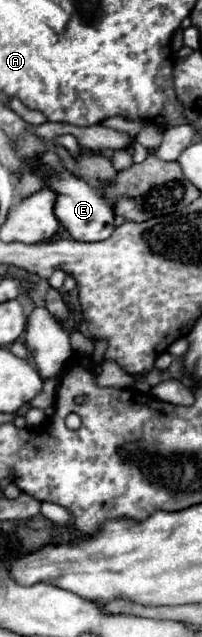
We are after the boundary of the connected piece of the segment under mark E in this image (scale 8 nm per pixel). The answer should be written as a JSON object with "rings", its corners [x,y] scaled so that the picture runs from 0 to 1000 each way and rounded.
{"rings":[[[262,234],[252,240],[233,240],[233,246],[213,246],[213,259],[233,259],[252,272],[272,272],[272,278],[252,278],[252,290],[233,294],[252,294],[292,306],[272,319],[272,338],[332,356],[351,372],[371,378],[510,378],[550,372],[550,366],[569,363],[569,334],[559,334],[550,319],[530,319],[530,312],[480,297],[450,297],[411,281],[351,275],[292,256],[292,246]]]}

